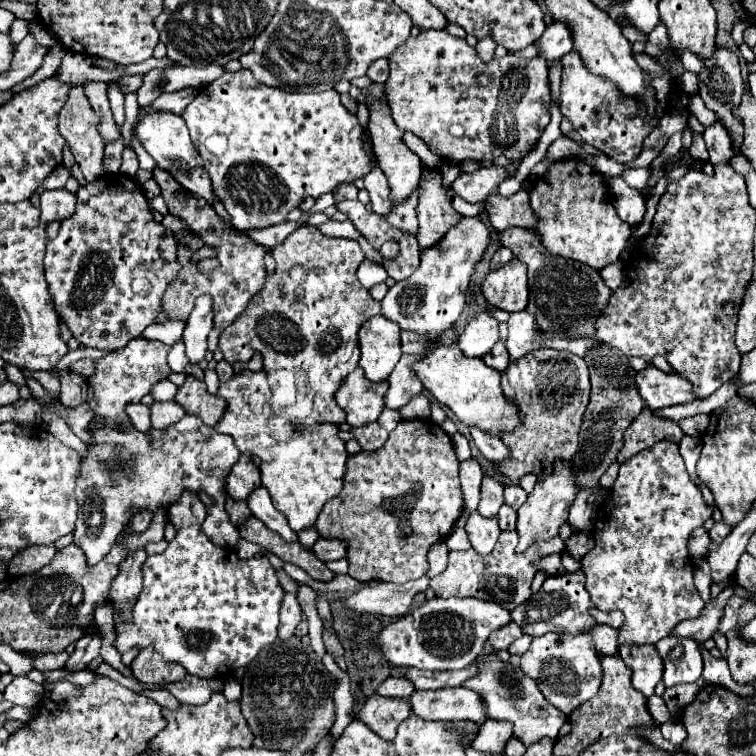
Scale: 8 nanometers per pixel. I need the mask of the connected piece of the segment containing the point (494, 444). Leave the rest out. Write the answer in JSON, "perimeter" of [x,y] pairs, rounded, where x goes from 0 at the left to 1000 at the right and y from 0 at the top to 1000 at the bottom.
{"perimeter":[[[620,566],[620,569],[623,569],[628,590],[634,593],[634,598],[644,608],[649,608],[649,611],[665,611],[665,608],[673,606],[673,593],[663,582],[655,582],[655,579],[644,577],[642,571],[634,571],[634,566]]]}

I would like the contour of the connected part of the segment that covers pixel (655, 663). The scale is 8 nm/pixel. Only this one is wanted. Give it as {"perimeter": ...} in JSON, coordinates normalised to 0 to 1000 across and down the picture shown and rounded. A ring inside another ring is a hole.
{"perimeter":[[[824,852],[824,857],[819,857],[819,868],[835,886],[837,910],[845,913],[853,923],[858,923],[866,915],[866,907],[874,899],[877,889],[877,876],[872,862],[858,852],[856,854]]]}

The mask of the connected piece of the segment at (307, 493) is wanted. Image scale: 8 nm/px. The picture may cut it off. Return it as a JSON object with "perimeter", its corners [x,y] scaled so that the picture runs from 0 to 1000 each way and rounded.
{"perimeter":[[[351,492],[308,497],[290,511],[290,524],[300,529],[300,548],[284,563],[287,571],[306,574],[311,590],[319,598],[329,598],[345,606],[348,646],[356,648],[361,669],[374,677],[382,696],[396,704],[417,693],[419,680],[433,661],[440,661],[454,646],[454,630],[459,624],[459,593],[448,579],[446,561],[411,561],[390,566],[390,561],[372,548],[364,548],[351,529],[358,526]]]}

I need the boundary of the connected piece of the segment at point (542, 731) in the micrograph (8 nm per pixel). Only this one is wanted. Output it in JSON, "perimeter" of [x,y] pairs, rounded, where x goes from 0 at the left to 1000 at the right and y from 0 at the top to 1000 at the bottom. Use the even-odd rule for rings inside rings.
{"perimeter":[[[642,865],[628,878],[634,889],[623,894],[612,907],[636,921],[647,950],[676,955],[679,974],[687,976],[692,984],[700,984],[700,979],[739,976],[739,963],[750,955],[750,947],[745,947],[745,942],[739,942],[731,931],[721,926],[716,913],[708,907],[708,899],[692,892],[687,881],[679,881],[676,876],[665,876],[657,865]]]}

